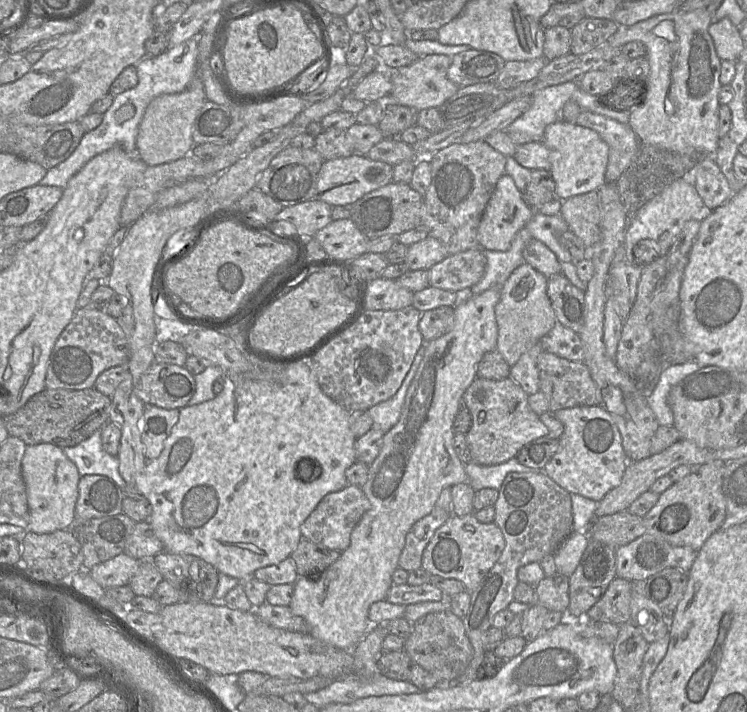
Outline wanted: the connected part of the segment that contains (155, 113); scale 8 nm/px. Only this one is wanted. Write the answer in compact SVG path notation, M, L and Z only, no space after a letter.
M196 74L187 85L186 89L179 93L163 94L154 98L147 106L139 125L136 138L136 156L148 166L176 161L188 155L193 146L192 128L199 110L206 101L206 94L202 79Z

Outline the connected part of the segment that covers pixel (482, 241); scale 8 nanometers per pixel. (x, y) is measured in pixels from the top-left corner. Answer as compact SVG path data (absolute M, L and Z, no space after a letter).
M503 174L486 204L477 230L477 240L481 249L492 251L507 251L517 232L522 229L534 214L524 200L523 194L516 187L513 178Z

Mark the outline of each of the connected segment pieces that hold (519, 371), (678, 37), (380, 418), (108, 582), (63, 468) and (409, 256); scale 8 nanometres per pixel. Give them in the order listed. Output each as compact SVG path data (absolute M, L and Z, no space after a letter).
M538 342L522 354L516 364L510 367L509 377L519 384L528 395L540 391L537 359L543 351L541 343Z
M706 10L657 15L632 26L620 26L605 43L592 51L581 54L567 54L548 61L533 79L505 91L506 104L522 97L533 95L538 90L577 81L592 70L602 69L622 47L633 41L643 43L647 49L646 58L650 72L645 81L645 95L637 106L630 110L629 126L644 144L697 157L713 157L719 143L719 101L721 90L721 60L718 57L709 26L714 21L712 13Z
M425 343L421 346L412 362L397 393L388 400L382 401L367 410L373 420L372 428L388 432L397 422L401 415L408 388L416 374L416 371L424 357Z
M126 553L94 566L89 572L91 577L103 588L129 585L131 579L137 574L142 561Z
M51 443L27 445L22 459L22 476L26 485L30 523L26 532L51 533L71 529L76 521L80 474L64 450Z
M429 236L408 246L405 263L409 270L430 269L448 256L442 243Z

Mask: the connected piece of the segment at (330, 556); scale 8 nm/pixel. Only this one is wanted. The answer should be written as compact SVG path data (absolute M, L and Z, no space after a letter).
M302 538L290 557L295 563L298 576L307 575L311 578L310 571L326 569L340 557L341 553Z

